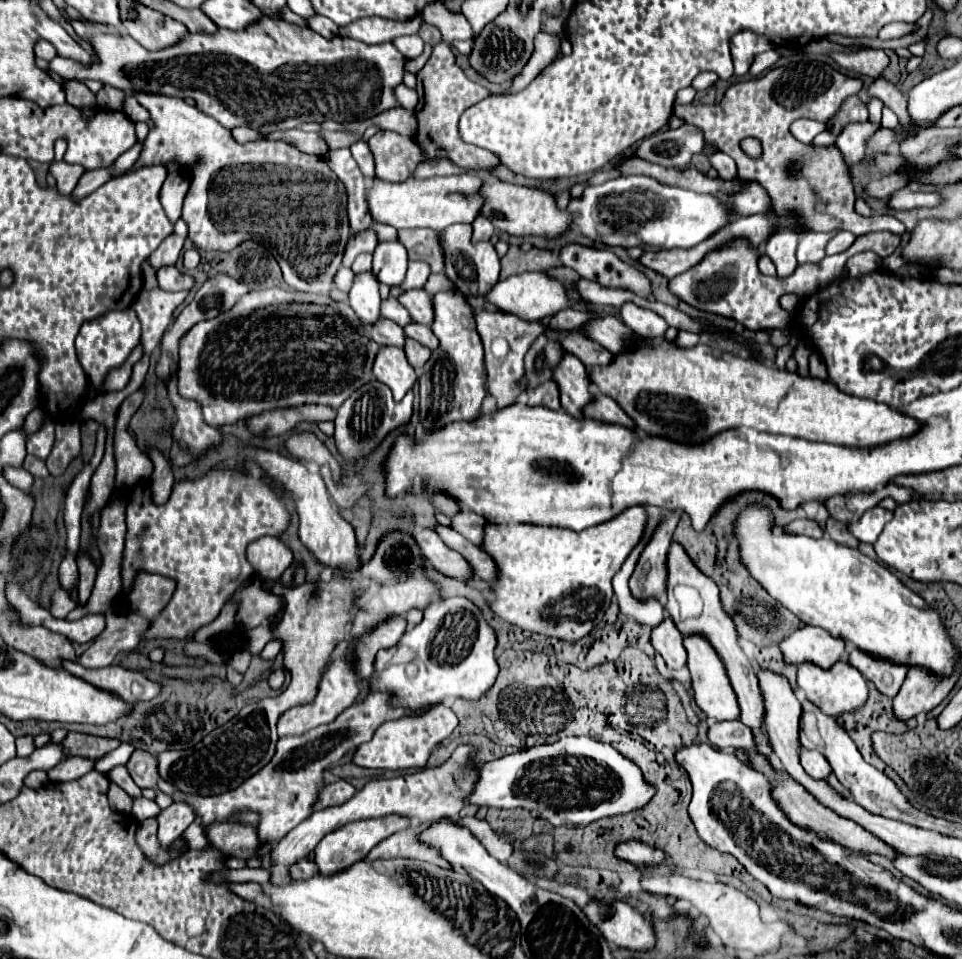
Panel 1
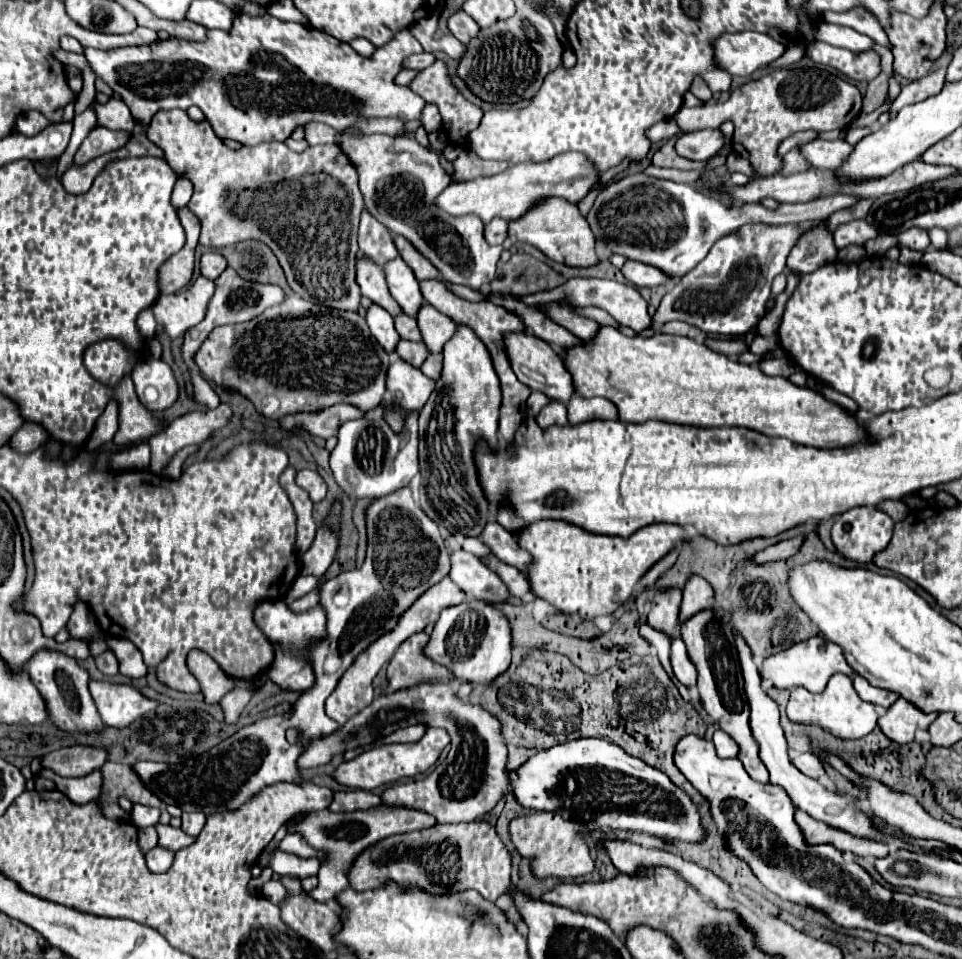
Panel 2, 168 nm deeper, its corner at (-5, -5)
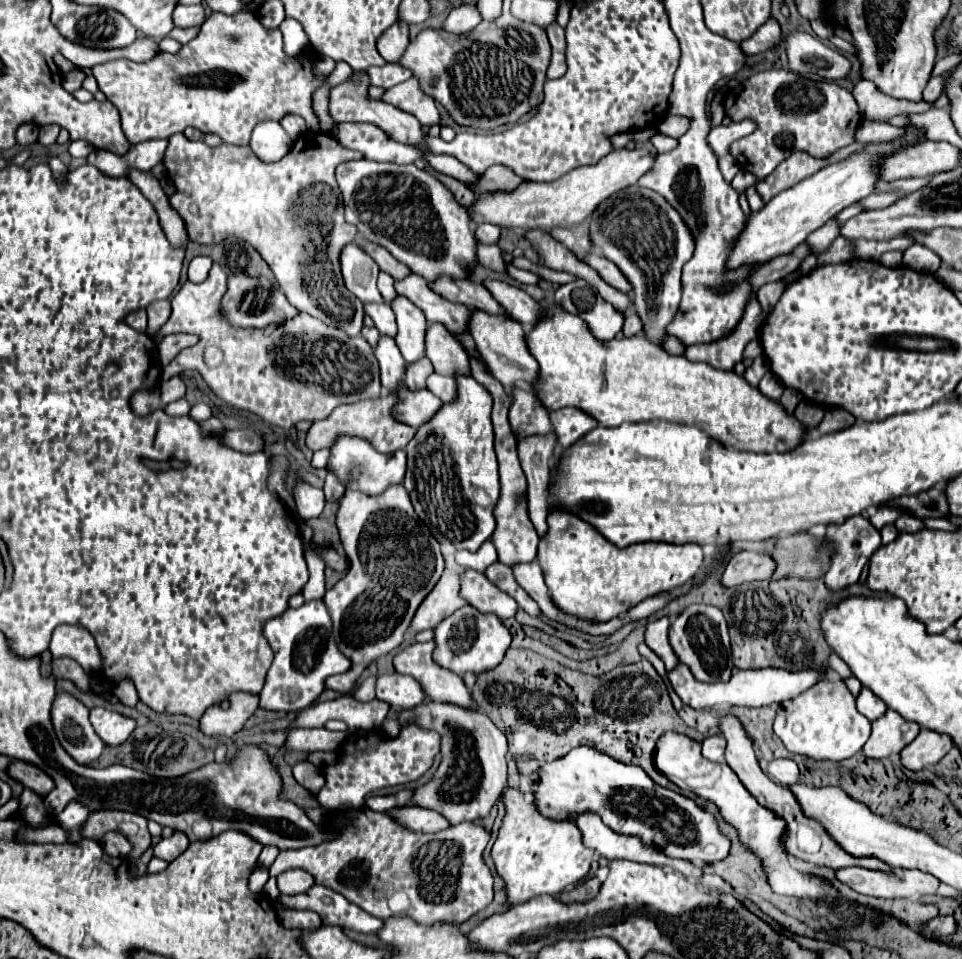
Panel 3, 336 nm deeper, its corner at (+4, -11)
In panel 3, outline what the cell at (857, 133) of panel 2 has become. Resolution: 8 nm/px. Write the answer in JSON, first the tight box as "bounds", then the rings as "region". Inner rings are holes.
{"bounds":[855,120,897,144],"region":[[[863,120],[857,126],[855,132],[855,142],[859,144],[869,144],[869,142],[881,142],[881,140],[889,140],[897,136],[897,128],[891,126],[889,122],[871,122],[871,120]]]}

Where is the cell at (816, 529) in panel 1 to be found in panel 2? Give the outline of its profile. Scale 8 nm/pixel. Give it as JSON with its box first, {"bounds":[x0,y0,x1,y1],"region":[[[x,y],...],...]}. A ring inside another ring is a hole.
{"bounds":[754,536,804,564],"region":[[[796,536],[790,540],[782,540],[774,546],[768,546],[764,550],[760,550],[760,554],[754,554],[754,564],[766,564],[766,562],[776,562],[776,560],[788,560],[790,556],[794,556],[800,546],[802,546],[804,538]]]}

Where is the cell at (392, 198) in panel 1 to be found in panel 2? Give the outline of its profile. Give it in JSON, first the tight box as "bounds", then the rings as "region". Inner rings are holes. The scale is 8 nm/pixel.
{"bounds":[436,152,600,224],"region":[[[566,152],[540,164],[520,162],[508,166],[504,172],[496,176],[476,178],[468,182],[450,182],[450,186],[436,198],[436,206],[452,216],[478,214],[484,224],[490,222],[494,216],[500,216],[504,220],[518,220],[544,198],[558,196],[572,204],[578,204],[598,184],[598,180],[600,172],[594,166],[594,162],[590,162],[584,154]]]}

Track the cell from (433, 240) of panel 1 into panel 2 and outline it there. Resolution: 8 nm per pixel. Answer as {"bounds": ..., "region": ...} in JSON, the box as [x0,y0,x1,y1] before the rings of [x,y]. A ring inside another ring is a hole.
{"bounds":[394,236,440,280],"region":[[[394,236],[394,244],[398,248],[400,258],[412,268],[416,280],[430,280],[430,278],[440,276],[440,272],[432,266],[432,262],[426,260],[422,254],[418,254],[418,250],[414,250],[414,246],[410,242],[406,242],[406,238]]]}

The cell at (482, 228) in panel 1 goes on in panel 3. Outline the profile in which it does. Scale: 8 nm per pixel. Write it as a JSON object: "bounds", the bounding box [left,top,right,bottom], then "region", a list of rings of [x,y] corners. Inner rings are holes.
{"bounds":[475,224,501,244],"region":[[[479,224],[475,230],[475,236],[481,244],[497,244],[499,232],[501,232],[501,228],[497,228],[495,224]]]}

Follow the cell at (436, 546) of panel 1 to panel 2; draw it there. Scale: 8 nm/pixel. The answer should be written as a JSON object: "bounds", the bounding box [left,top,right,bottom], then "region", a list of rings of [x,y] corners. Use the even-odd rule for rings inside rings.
{"bounds":[450,550,510,604],"region":[[[464,550],[452,552],[450,558],[452,558],[450,578],[462,592],[492,604],[506,602],[510,598],[506,584],[480,558]]]}

